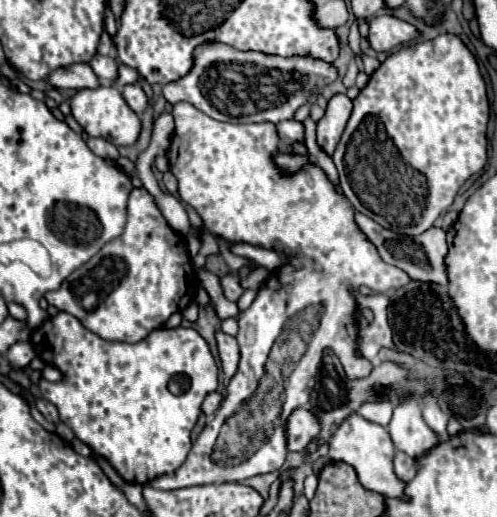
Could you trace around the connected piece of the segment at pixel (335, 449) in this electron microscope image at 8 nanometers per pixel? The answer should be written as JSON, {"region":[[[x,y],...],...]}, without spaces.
{"region":[[[359,413],[349,415],[349,419],[341,423],[341,427],[333,433],[329,441],[329,457],[333,461],[349,463],[357,471],[357,477],[365,489],[371,489],[385,497],[403,497],[405,483],[399,481],[393,473],[393,455],[395,447],[387,429],[363,419]]]}

